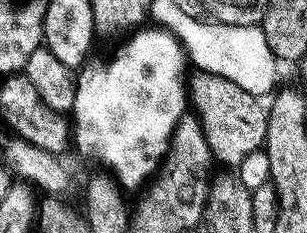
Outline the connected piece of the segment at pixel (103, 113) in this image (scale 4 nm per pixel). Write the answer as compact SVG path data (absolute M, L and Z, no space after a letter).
M144 27L138 28L138 33L130 39L126 45L121 45L117 49L117 54L110 59L109 65L105 61L93 61L93 59L86 60L85 64L80 66L79 72L75 77L75 91L74 91L74 103L71 110L71 141L77 149L85 157L90 157L93 161L98 161L101 165L106 165L111 172L117 176L115 178L116 184L118 186L133 189L136 185L141 185L153 172L157 169L157 164L161 160L166 160L167 154L170 152L171 146L174 143L173 133L177 130L177 124L181 122L181 118L186 116L187 113L187 77L185 81L185 65L187 66L187 54L182 48L180 41L173 36L164 27L152 27L153 29L143 29Z

